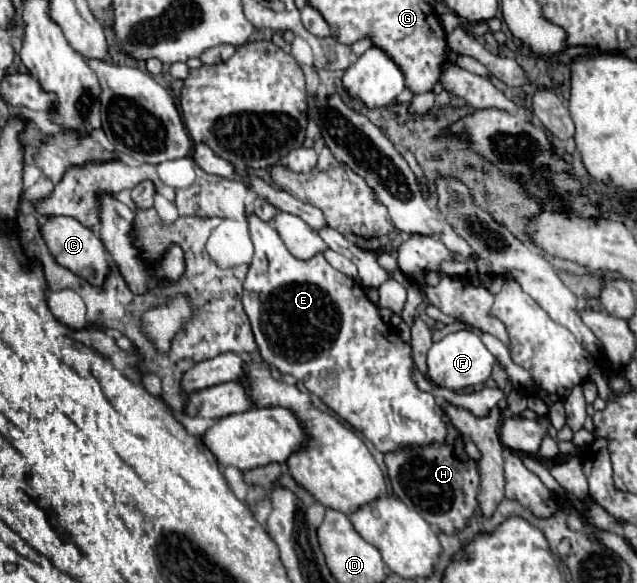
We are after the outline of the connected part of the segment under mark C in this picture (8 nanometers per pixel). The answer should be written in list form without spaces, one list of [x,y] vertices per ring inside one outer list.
[[[51,217],[41,227],[43,227],[43,239],[59,265],[63,265],[63,267],[71,269],[75,275],[87,279],[93,287],[103,287],[107,275],[111,273],[107,249],[89,227],[77,223],[77,219],[73,219],[73,217]]]

